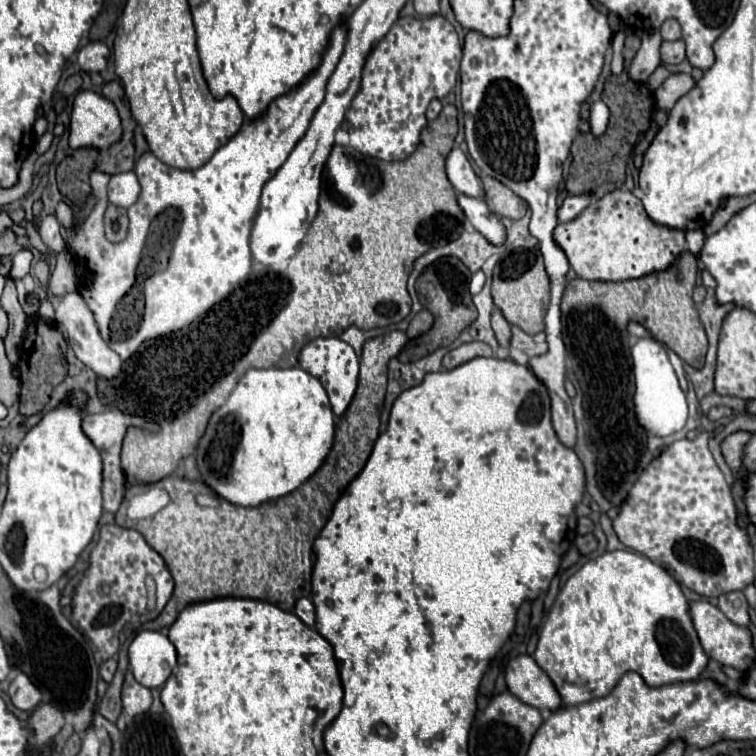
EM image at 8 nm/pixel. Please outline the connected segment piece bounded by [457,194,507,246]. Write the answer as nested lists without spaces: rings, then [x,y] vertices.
[[[457,194],[457,198],[459,198],[461,210],[465,212],[465,216],[473,224],[473,228],[477,232],[481,232],[483,238],[491,246],[503,246],[507,240],[507,232],[505,232],[501,218],[495,212],[491,212],[487,208],[487,204],[479,198],[465,198],[463,194]]]

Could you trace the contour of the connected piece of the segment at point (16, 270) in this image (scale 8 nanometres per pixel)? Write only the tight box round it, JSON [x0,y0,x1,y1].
[10,250,33,278]

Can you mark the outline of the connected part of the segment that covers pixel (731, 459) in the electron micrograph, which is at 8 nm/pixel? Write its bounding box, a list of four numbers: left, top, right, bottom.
[721,432,751,474]

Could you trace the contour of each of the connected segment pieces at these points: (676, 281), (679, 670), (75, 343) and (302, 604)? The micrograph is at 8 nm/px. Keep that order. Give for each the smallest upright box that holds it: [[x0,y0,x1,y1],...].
[[561,252,707,506],[533,550,709,706],[55,292,121,380],[295,598,315,626]]

